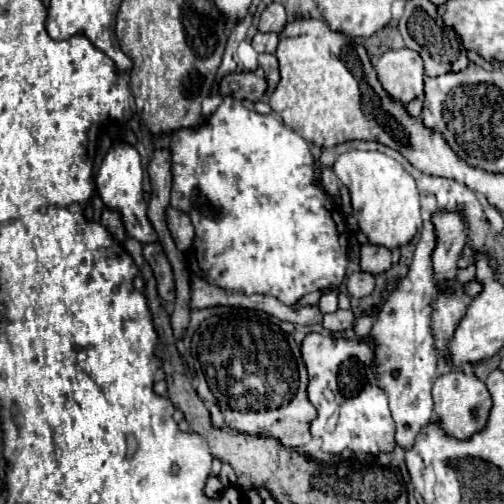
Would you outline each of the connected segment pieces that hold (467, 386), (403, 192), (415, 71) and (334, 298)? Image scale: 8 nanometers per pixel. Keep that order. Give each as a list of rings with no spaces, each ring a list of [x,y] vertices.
[[[449,370],[447,374],[439,376],[433,384],[433,402],[435,402],[435,416],[439,418],[439,426],[457,440],[467,440],[477,432],[483,432],[491,412],[491,394],[487,386],[473,374],[465,370]]]
[[[349,150],[337,158],[333,172],[343,186],[347,186],[353,204],[353,216],[371,244],[397,248],[411,242],[417,228],[421,226],[419,192],[413,176],[397,160],[381,152]]]
[[[389,50],[381,56],[375,70],[391,98],[409,104],[413,98],[423,96],[423,60],[415,50]]]
[[[333,290],[333,292],[327,292],[321,298],[319,308],[321,308],[321,312],[335,312],[338,309],[338,291]]]

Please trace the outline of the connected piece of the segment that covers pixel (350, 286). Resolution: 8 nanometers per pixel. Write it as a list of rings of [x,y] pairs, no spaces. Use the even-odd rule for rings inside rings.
[[[353,272],[353,274],[347,276],[345,286],[347,286],[349,296],[363,298],[363,296],[367,296],[367,294],[373,292],[373,288],[375,288],[375,276],[369,274],[369,272]]]

